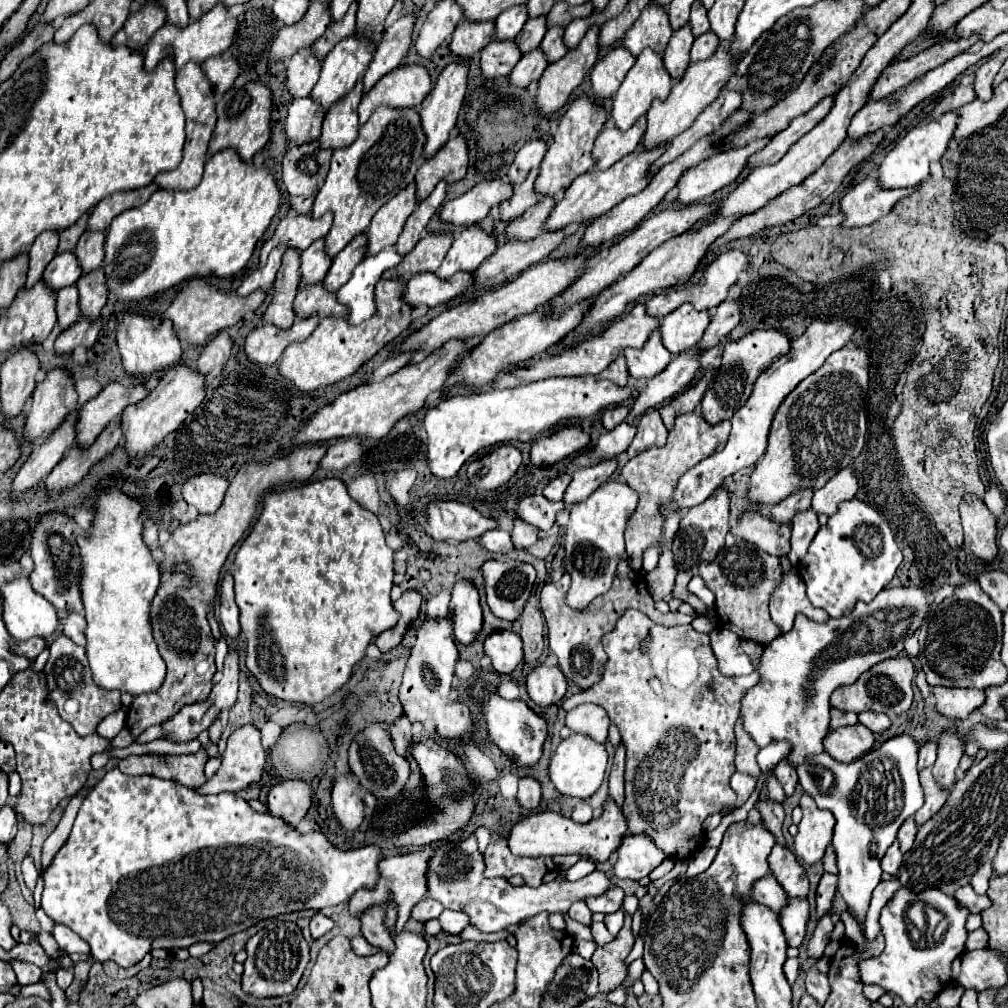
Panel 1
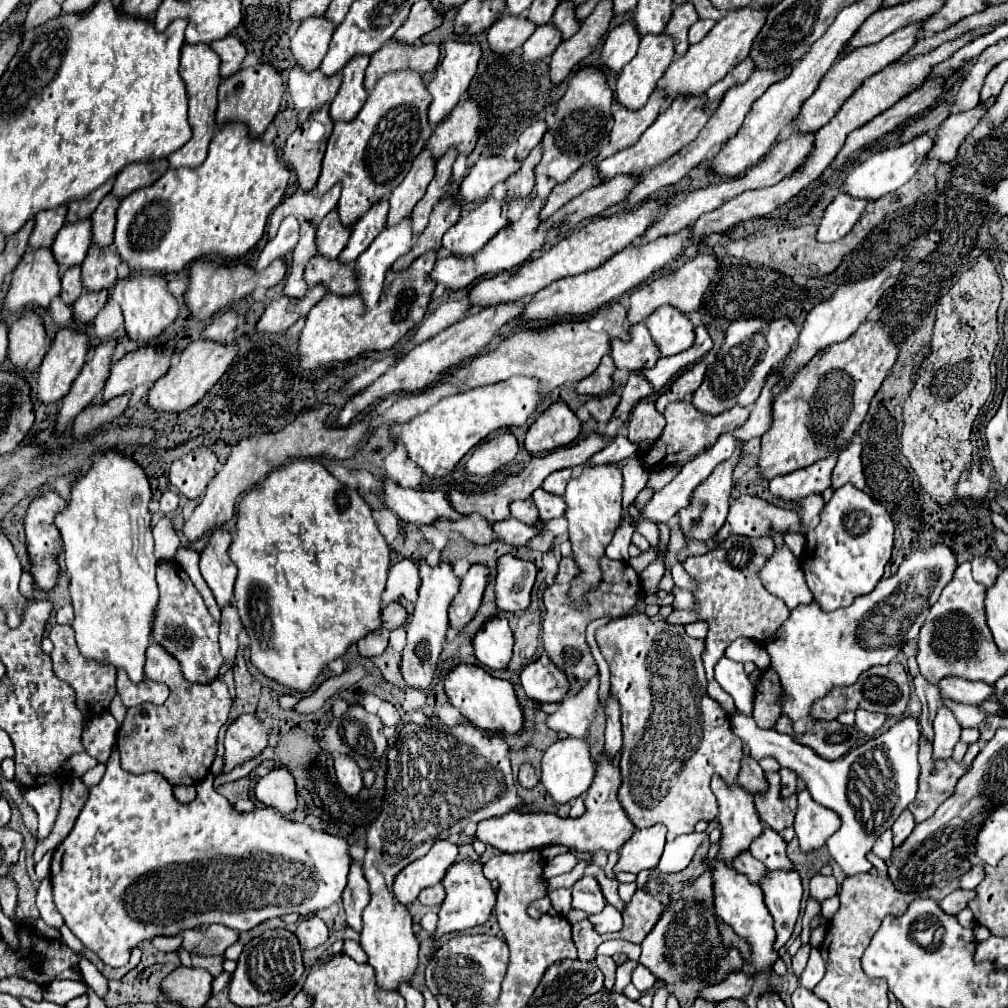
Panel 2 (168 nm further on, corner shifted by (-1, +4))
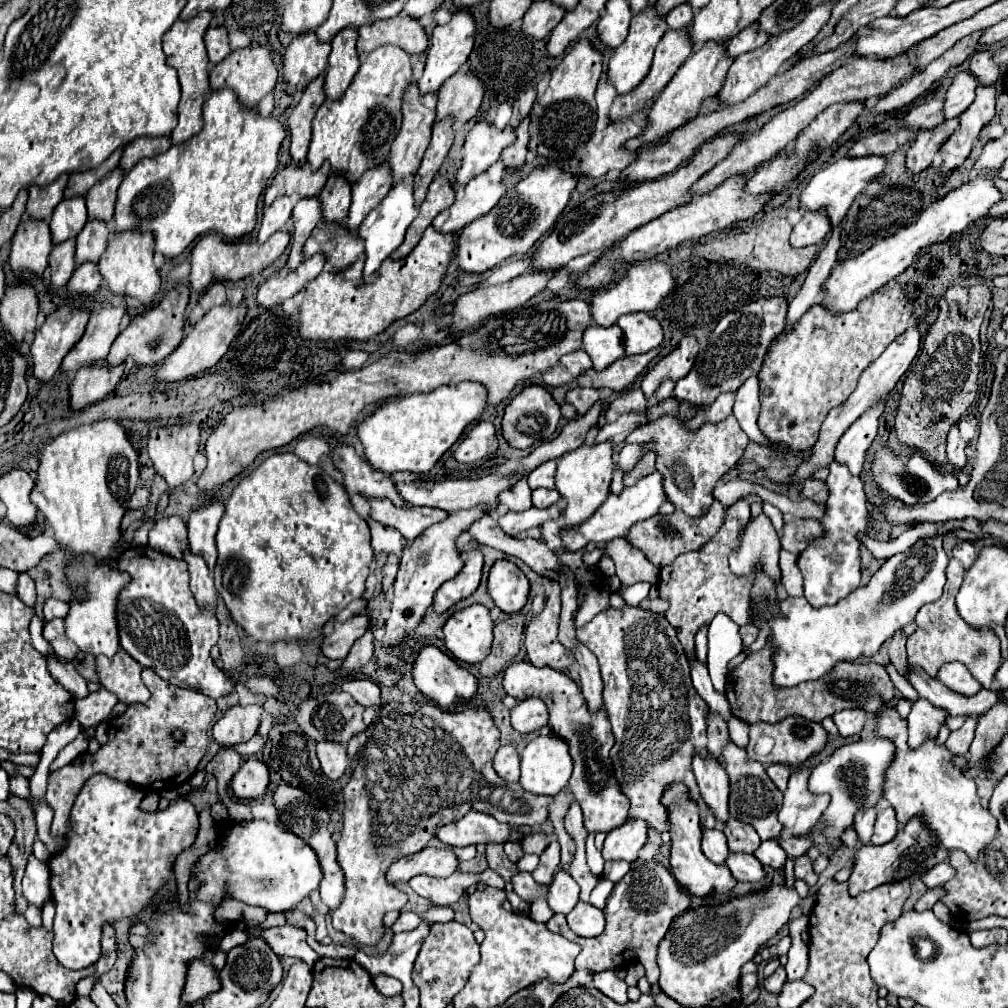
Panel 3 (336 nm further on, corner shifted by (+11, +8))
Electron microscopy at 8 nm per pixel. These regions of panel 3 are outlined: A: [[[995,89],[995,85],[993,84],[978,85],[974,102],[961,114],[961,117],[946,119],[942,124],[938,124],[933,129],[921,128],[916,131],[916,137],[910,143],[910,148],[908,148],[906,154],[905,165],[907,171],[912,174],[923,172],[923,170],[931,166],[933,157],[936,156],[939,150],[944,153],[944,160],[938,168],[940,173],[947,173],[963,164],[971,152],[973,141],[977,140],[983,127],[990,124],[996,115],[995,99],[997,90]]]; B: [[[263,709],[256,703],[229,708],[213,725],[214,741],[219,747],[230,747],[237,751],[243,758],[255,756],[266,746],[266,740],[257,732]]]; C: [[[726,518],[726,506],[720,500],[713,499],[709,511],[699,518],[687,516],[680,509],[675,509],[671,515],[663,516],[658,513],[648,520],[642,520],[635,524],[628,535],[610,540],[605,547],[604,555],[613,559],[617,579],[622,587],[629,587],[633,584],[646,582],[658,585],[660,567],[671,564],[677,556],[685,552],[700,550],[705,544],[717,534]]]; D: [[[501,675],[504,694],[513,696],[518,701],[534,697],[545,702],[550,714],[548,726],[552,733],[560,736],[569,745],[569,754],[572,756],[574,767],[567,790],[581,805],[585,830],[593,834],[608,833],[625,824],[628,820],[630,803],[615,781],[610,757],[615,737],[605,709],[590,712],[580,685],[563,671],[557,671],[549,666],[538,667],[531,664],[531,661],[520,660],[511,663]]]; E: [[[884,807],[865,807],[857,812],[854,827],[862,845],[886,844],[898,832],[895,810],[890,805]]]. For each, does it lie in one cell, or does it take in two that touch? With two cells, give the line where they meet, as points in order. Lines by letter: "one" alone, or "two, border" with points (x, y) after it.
A: two, border (960, 117), (958, 125), (940, 149)
B: two, border (257, 733), (246, 741), (240, 741), (230, 747)
C: two, border (626, 536), (652, 563), (659, 567)
D: one
E: two, border (879, 808), (875, 816), (873, 833), (870, 838), (871, 843)

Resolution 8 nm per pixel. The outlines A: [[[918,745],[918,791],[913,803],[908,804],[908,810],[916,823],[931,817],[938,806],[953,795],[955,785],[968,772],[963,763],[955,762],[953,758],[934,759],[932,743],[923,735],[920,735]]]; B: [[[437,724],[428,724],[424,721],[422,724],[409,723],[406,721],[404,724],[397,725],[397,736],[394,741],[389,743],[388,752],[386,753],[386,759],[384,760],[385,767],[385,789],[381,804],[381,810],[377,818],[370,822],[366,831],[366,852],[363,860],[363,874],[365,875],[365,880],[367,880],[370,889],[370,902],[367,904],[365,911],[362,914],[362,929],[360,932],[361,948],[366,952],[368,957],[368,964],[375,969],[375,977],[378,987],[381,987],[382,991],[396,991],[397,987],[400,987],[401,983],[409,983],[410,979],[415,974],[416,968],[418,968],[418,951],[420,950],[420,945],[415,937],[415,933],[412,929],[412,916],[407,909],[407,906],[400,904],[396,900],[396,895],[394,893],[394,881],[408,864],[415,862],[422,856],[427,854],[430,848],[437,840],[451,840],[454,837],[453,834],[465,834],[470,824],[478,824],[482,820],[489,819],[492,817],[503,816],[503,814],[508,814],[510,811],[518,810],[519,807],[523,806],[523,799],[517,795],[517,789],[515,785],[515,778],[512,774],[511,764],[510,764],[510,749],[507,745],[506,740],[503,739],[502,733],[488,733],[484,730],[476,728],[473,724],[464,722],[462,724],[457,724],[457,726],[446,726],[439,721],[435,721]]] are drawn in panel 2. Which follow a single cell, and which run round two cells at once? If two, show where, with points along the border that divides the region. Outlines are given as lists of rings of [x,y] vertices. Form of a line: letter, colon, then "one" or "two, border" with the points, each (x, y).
A: one
B: one

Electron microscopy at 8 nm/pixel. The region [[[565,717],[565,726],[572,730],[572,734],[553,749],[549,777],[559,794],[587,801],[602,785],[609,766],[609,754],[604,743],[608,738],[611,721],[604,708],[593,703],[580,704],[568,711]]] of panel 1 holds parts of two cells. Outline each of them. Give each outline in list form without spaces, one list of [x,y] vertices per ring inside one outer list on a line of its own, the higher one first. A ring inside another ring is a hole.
[[[593,703],[580,704],[565,716],[565,726],[572,733],[588,735],[598,742],[604,744],[608,738],[611,721],[604,708]]]
[[[572,733],[553,749],[549,767],[550,780],[559,794],[587,801],[587,798],[592,797],[602,785],[609,766],[608,758],[609,754],[604,744],[588,735]]]

